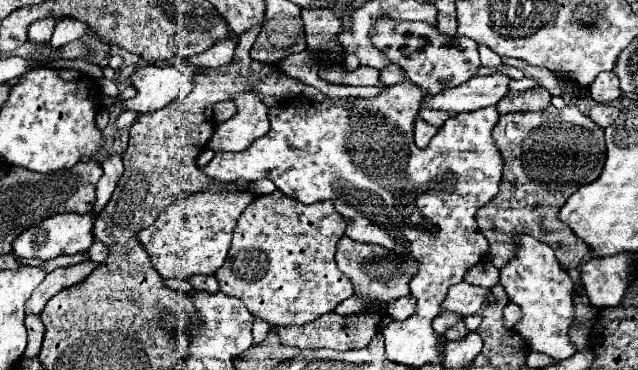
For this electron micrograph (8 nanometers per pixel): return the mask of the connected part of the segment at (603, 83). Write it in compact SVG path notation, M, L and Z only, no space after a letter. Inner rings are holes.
M601 72L595 82L589 86L589 96L595 102L609 104L621 98L621 88L619 88L619 78L615 72Z

